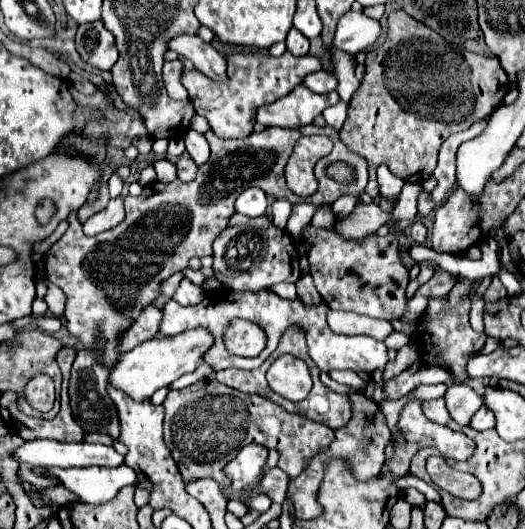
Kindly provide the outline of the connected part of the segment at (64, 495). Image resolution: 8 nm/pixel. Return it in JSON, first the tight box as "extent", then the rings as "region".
{"extent":[37,484,75,506],"region":[[[61,484],[55,486],[55,488],[49,488],[49,490],[37,490],[37,494],[39,494],[43,500],[53,502],[53,504],[59,504],[59,506],[65,506],[65,504],[69,504],[69,502],[75,502],[75,496],[73,496],[69,490],[65,490]]]}

